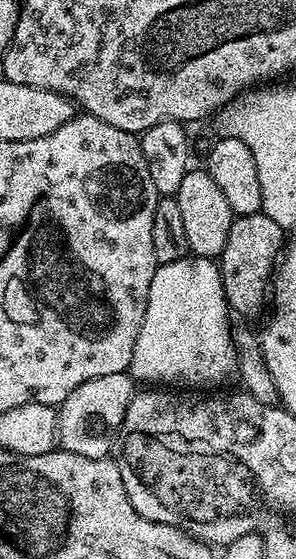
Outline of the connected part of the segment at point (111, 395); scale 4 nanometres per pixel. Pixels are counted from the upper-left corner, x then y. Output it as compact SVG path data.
M128 372L106 374L102 378L82 382L82 386L78 386L78 390L71 392L58 406L56 417L59 447L70 454L82 454L82 458L107 457L113 451L114 441L124 421L124 415L137 391L137 381L133 380Z

